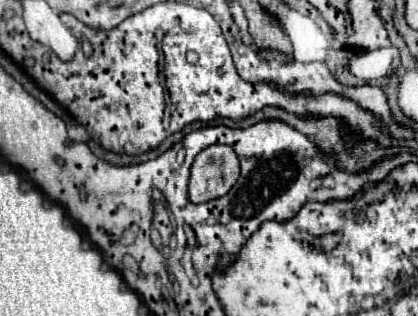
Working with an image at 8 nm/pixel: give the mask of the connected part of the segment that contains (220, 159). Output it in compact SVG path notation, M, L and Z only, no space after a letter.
M211 145L203 149L193 167L189 181L189 199L205 203L229 193L239 179L239 159L229 145Z

